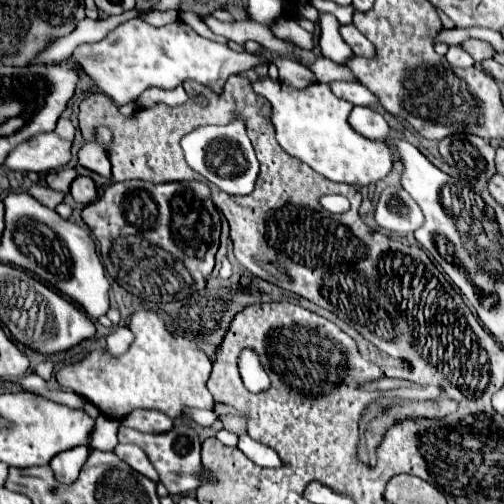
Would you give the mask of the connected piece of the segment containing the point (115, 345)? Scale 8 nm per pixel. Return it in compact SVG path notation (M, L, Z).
M114 327L112 333L106 337L106 351L114 357L120 357L126 351L126 345L130 345L132 333L128 327Z

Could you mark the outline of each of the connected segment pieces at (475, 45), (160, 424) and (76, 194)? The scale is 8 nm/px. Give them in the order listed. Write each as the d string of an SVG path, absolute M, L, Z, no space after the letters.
M468 39L462 45L464 45L464 49L468 49L468 53L472 53L476 63L480 63L484 59L490 59L494 55L494 47L486 41L480 41L480 39Z
M132 411L122 419L122 425L142 433L164 433L172 429L172 419L160 411Z
M76 177L70 185L70 195L74 197L76 203L92 203L96 199L96 187L90 177Z

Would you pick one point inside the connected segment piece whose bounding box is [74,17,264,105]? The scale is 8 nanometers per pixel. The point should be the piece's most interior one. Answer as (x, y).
(135, 56)

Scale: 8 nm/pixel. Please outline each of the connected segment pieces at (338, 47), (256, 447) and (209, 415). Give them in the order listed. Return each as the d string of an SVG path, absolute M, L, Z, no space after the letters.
M320 13L320 49L322 55L336 61L336 63L344 63L348 55L354 55L352 49L344 43L344 39L338 33L338 19L330 13Z
M242 435L238 439L238 445L236 445L248 459L252 459L256 465L260 467L280 467L282 461L278 457L278 453L258 441L254 441L250 435Z
M194 408L184 409L184 414L197 424L203 427L210 427L218 419L217 415L210 410L200 410Z

